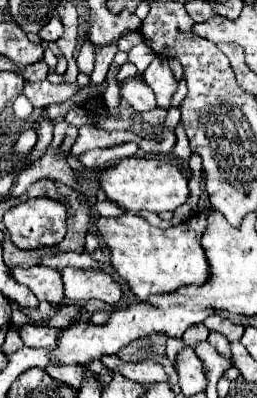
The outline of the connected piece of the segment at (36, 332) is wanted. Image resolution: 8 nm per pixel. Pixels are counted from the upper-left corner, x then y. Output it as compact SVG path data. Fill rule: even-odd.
M18 325L20 339L26 347L44 347L44 349L54 349L56 347L56 337L60 329L54 327L44 327L44 325Z

